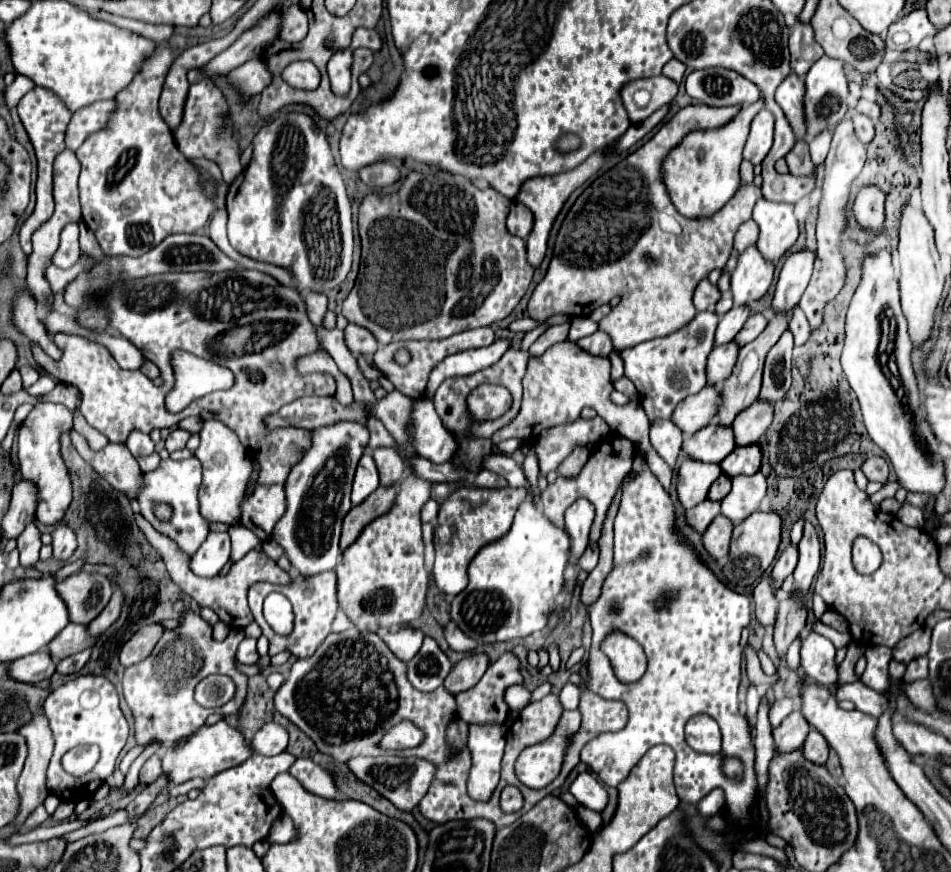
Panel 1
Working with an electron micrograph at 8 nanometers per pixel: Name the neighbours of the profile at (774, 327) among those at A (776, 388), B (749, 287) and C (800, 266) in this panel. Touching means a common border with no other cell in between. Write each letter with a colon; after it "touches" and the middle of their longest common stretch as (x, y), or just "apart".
A: touches (764, 362)
B: apart
C: touches (780, 314)

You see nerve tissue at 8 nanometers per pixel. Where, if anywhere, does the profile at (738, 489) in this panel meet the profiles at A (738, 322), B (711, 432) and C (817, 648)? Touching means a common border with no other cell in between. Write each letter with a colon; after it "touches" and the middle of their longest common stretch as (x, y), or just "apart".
A: apart
B: apart
C: apart

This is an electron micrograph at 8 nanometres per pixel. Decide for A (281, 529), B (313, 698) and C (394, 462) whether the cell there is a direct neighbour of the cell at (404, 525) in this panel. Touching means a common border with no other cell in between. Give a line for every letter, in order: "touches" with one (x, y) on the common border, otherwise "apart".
A: touches (339, 561)
B: touches (365, 631)
C: touches (400, 480)

